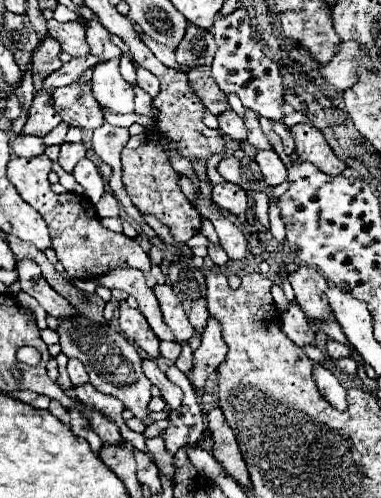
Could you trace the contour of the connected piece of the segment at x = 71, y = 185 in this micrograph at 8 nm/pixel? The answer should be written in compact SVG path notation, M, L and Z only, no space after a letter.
M53 162L52 171L56 172L59 182L68 192L83 194L84 189L76 182L71 173L65 172L57 162Z

